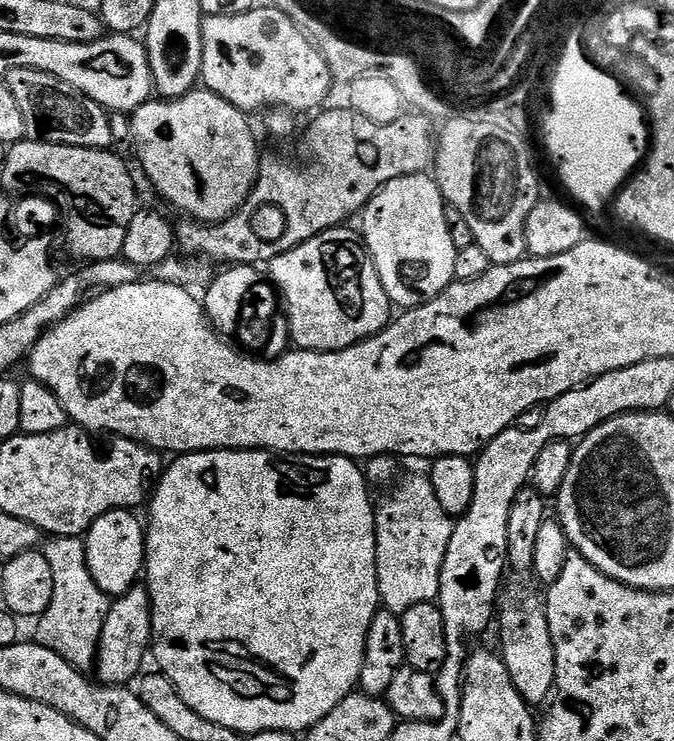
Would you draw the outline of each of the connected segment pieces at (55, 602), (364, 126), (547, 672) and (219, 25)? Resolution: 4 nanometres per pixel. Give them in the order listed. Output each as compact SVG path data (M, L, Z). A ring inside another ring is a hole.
M54 536L45 539L42 551L46 562L50 562L50 574L54 574L54 598L50 598L50 606L46 606L46 610L35 621L35 643L54 650L54 654L66 658L70 666L87 673L96 662L96 648L100 645L110 598L100 589L98 582L90 578L81 537Z
M350 106L327 108L317 111L311 117L312 125L304 136L308 156L317 160L320 168L304 168L299 172L288 160L279 160L276 156L270 157L269 160L261 159L259 176L252 192L232 216L226 217L220 223L199 223L188 218L183 221L185 224L175 225L176 243L185 257L198 256L217 265L220 263L220 266L267 266L283 252L314 238L319 232L343 225L347 221L344 219L363 210L373 194L382 186L386 186L386 182L394 178L413 176L415 172L424 172L427 164L429 167L433 163L434 128L432 132L433 121L429 117L405 114L389 124L379 124L370 122L370 118L362 118L362 114L358 114ZM264 204L268 208L277 208L284 219L284 229L273 240L260 236L260 228L256 225L256 215L263 210Z
M512 588L503 593L498 600L498 628L500 624L500 648L498 655L504 661L506 670L510 670L510 682L522 694L530 706L543 705L551 697L556 687L556 651L548 629L548 613L542 607L542 600L528 588Z
M257 6L246 14L203 17L200 80L205 89L224 98L245 114L263 113L265 110L311 113L325 103L323 100L331 94L334 87L332 75L320 51L306 39L298 26L294 26L294 22L290 22L290 18L286 18L286 14L273 6Z

